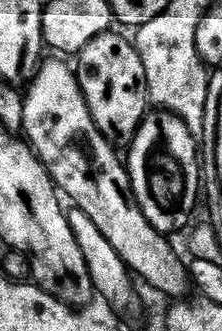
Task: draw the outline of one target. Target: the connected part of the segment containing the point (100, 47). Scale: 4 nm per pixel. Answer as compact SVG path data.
M107 31L91 39L87 45L76 54L78 69L76 65L76 76L78 87L82 90L88 111L94 120L94 128L105 140L110 143L127 142L142 124L148 111L148 98L145 81L144 64L135 46L125 41L120 34L115 31Z

